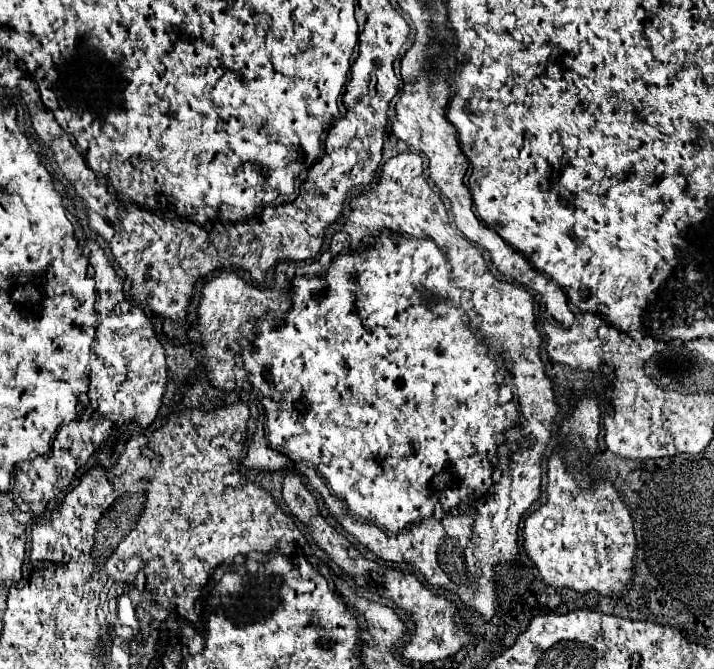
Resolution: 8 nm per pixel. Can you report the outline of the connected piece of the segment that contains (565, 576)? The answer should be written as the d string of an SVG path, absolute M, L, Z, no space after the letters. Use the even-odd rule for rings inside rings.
M553 454L549 460L547 472L547 504L541 506L537 512L529 516L527 528L527 556L537 566L543 580L555 588L573 588L577 592L595 590L599 594L621 594L625 586L631 582L633 572L633 558L635 558L635 534L633 534L633 520L629 516L627 506L621 502L617 490L611 482L599 480L597 486L591 490L583 490L577 480L567 472L567 466L561 454Z

